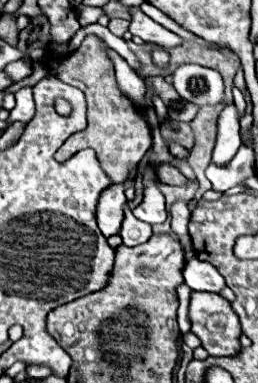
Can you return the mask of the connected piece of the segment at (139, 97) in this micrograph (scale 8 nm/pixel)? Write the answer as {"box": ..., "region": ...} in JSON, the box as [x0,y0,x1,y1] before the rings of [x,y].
{"box":[104,47,146,107],"region":[[[104,47],[108,57],[112,59],[114,63],[114,69],[116,69],[116,81],[118,81],[118,87],[120,91],[130,97],[138,107],[146,107],[144,105],[144,83],[140,81],[140,75],[110,47]]]}

